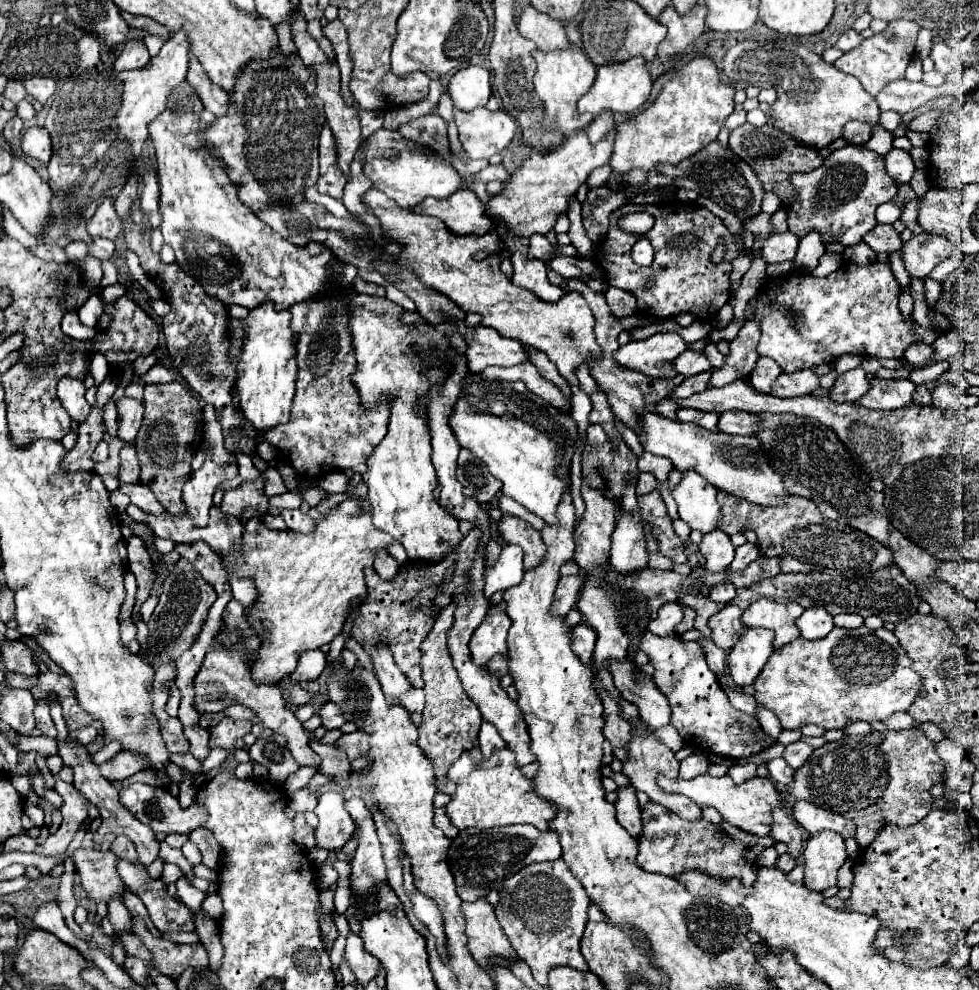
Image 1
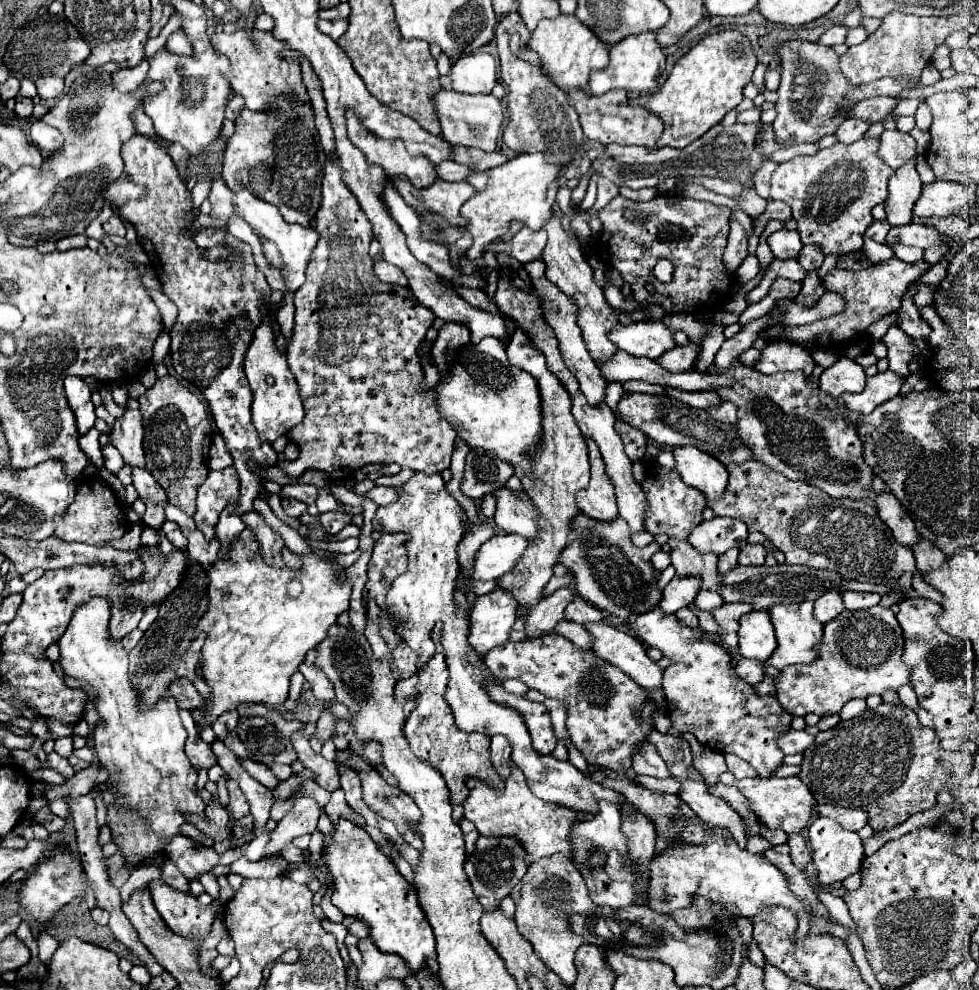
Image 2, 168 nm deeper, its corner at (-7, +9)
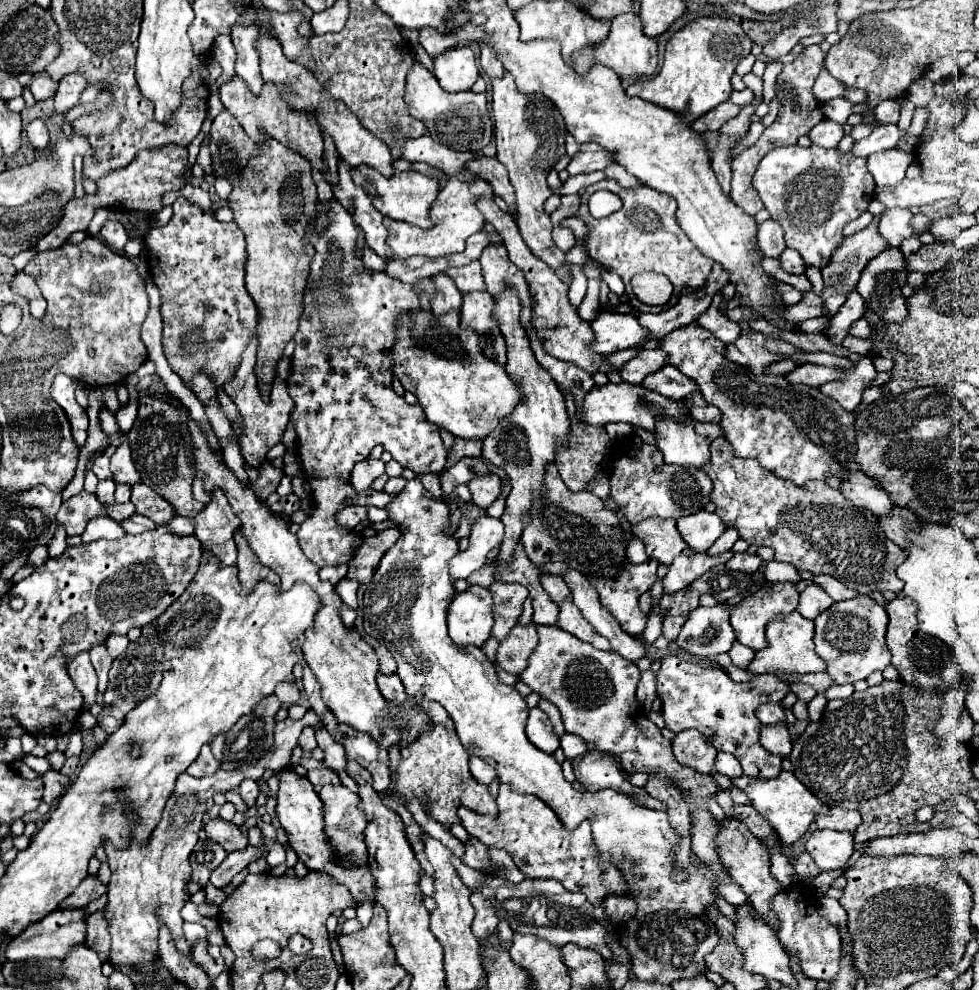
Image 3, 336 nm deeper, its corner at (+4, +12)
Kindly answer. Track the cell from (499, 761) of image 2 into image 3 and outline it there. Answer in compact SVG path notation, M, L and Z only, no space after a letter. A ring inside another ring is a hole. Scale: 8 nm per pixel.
M471 756L471 764L469 764L469 770L473 774L473 778L477 778L477 782L485 782L485 784L491 784L497 774L493 770L493 766L489 766L485 760L477 758L477 756Z

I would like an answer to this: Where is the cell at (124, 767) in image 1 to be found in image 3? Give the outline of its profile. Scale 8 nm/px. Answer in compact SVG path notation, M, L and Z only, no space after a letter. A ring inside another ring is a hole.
M49 770L42 775L45 780L45 790L43 790L43 800L45 802L51 802L58 800L64 792L67 790L69 785L75 779L74 777L68 777L55 770Z

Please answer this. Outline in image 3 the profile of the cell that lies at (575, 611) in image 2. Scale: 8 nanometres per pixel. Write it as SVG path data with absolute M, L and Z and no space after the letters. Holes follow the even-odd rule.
M543 574L543 576L541 576L541 586L543 586L543 590L551 596L553 602L561 602L561 600L565 600L567 596L571 596L571 590L569 590L567 584L563 582L563 578L559 578L559 576Z

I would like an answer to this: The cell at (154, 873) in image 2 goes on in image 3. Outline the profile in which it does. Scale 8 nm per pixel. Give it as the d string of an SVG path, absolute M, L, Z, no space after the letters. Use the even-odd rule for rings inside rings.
M103 910L93 912L87 920L87 940L85 944L101 956L103 962L109 960L109 950L111 950L111 936L107 930L109 922L103 918Z

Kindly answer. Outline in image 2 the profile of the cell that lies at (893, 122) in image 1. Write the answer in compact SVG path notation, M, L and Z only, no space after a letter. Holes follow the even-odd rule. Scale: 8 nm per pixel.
M874 97L874 99L864 99L854 107L854 117L866 119L870 123L884 119L888 113L894 111L898 105L898 100L892 97Z

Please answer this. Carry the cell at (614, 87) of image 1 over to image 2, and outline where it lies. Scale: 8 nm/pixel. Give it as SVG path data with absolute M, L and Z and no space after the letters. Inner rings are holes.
M640 33L634 37L628 37L628 41L620 41L616 47L610 49L610 63L602 71L592 71L588 81L588 93L590 95L602 95L612 89L624 89L632 93L650 93L658 85L660 71L664 69L666 57L656 41L654 33Z

